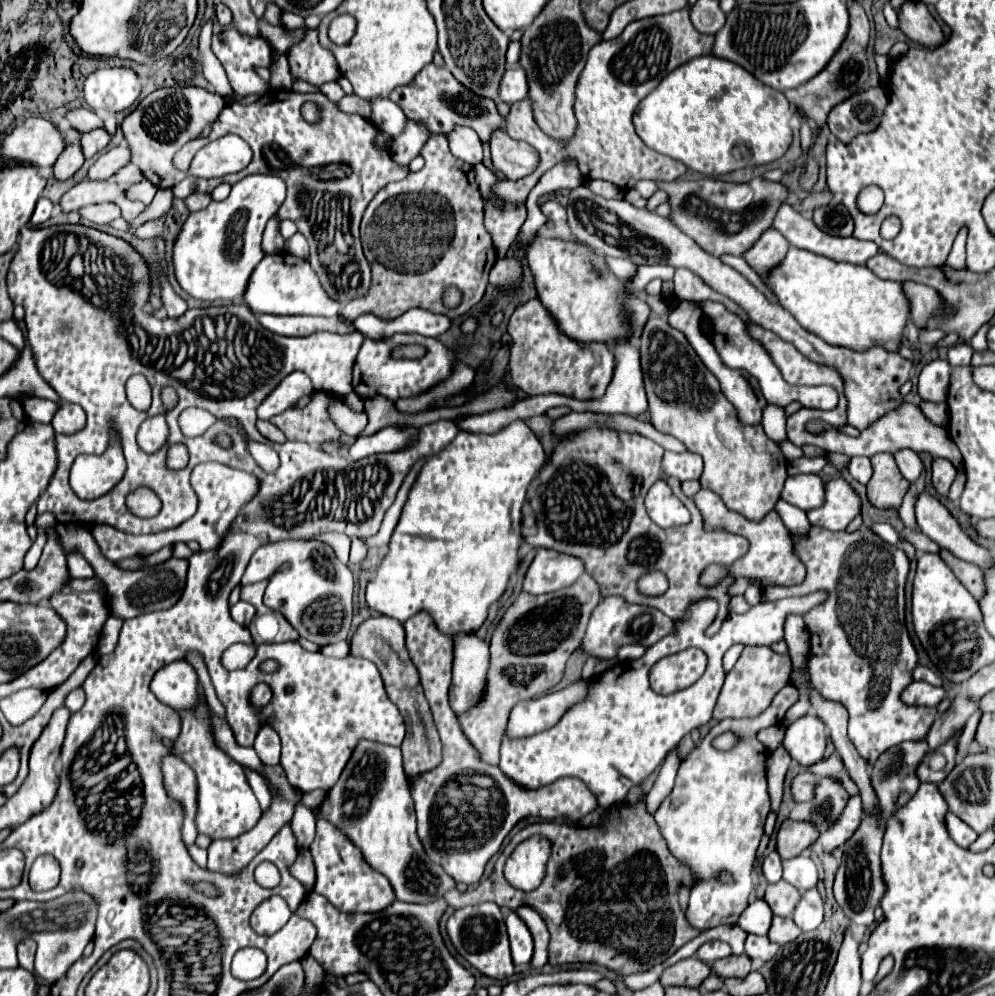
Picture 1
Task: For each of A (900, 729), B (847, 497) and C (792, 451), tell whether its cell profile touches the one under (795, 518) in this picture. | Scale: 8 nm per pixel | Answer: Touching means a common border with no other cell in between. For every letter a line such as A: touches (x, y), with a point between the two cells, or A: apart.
A: touches (801, 534)
B: touches (808, 518)
C: apart

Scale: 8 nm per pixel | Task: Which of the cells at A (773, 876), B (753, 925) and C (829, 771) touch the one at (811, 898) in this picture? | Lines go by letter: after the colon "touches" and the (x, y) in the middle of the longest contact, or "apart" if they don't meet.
A: apart
B: apart
C: apart

